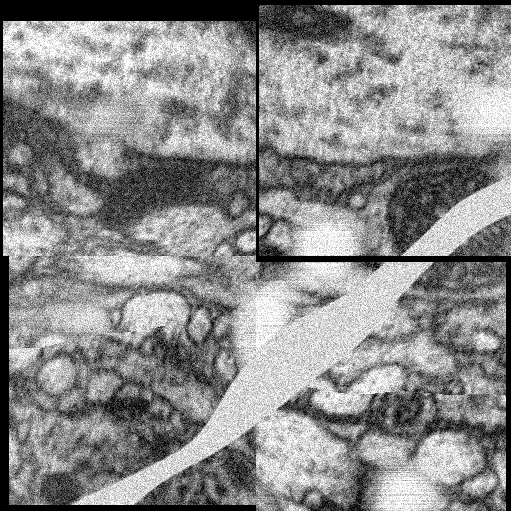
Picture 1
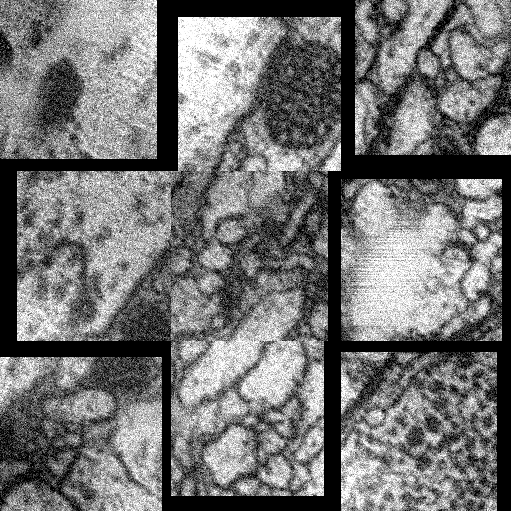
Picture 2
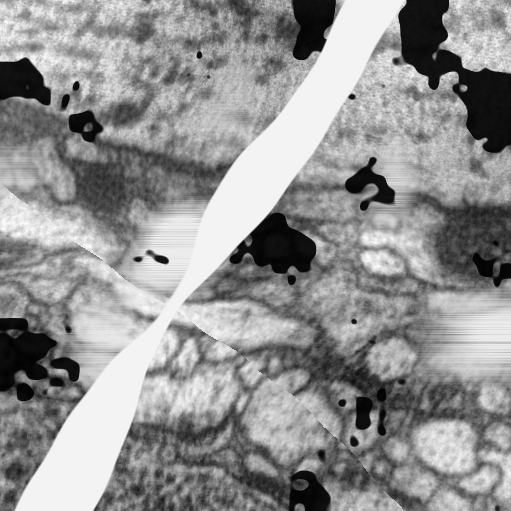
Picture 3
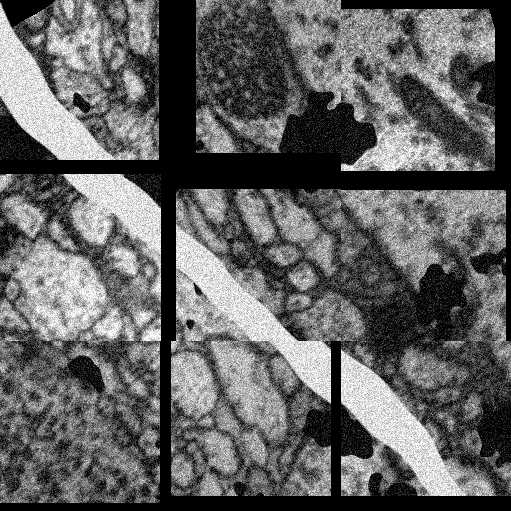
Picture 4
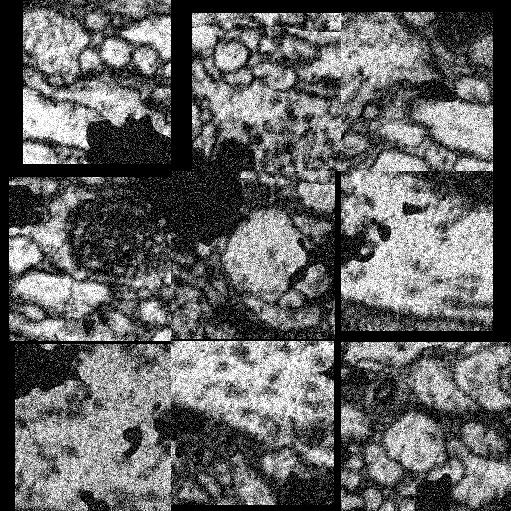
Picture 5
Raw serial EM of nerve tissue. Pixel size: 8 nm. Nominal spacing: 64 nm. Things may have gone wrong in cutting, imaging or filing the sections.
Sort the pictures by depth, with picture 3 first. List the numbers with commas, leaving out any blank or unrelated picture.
3, 2, 5, 4, 1

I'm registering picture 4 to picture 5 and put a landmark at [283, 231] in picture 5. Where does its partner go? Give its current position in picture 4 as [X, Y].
[72, 269]

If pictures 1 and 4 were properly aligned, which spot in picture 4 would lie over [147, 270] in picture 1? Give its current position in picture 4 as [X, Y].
[242, 377]

